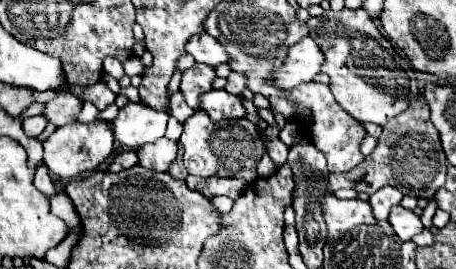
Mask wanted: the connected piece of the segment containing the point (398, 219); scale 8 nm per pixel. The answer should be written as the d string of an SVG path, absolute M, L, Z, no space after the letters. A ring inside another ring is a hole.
M395 205L391 209L389 223L393 225L393 229L395 229L395 233L399 235L401 241L411 241L417 233L421 233L425 229L419 215L415 215L409 209L403 209L401 205Z

